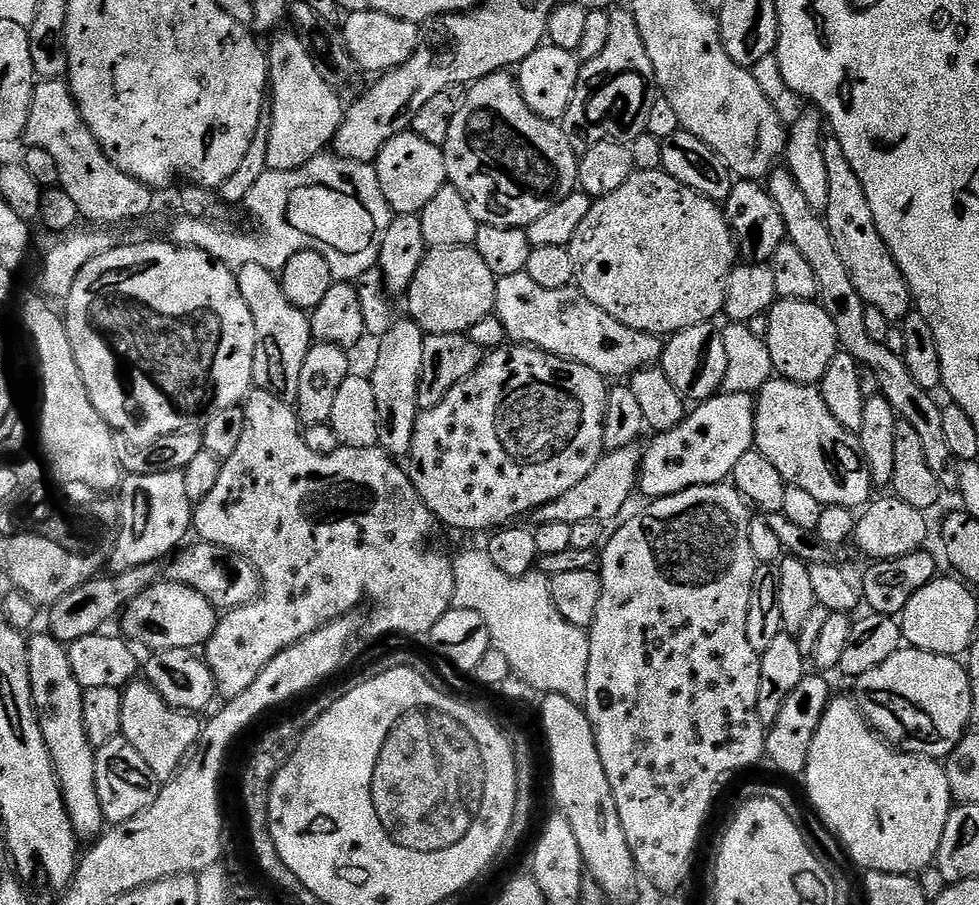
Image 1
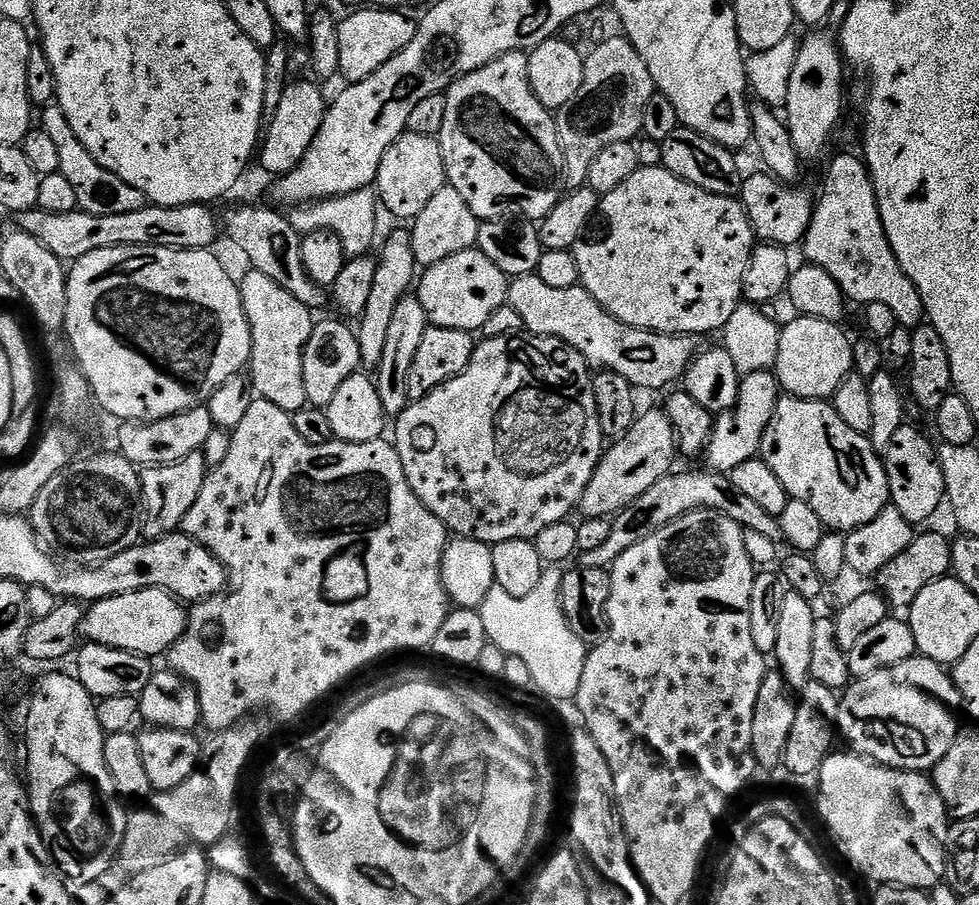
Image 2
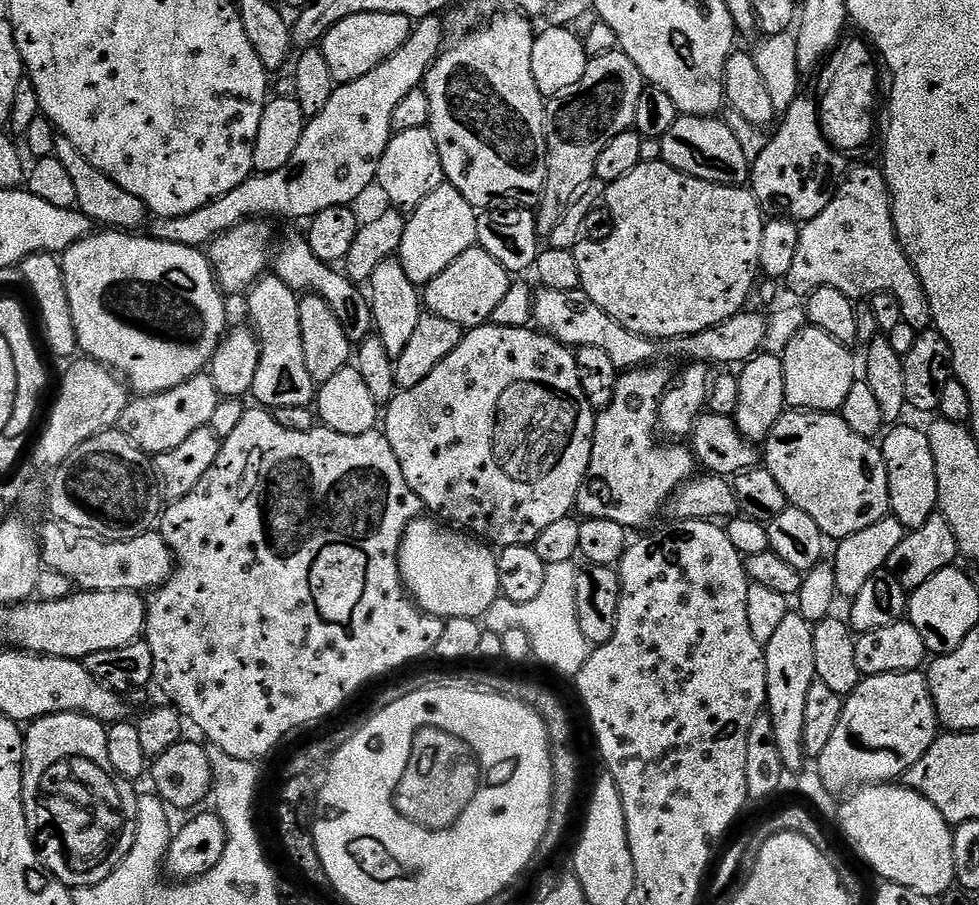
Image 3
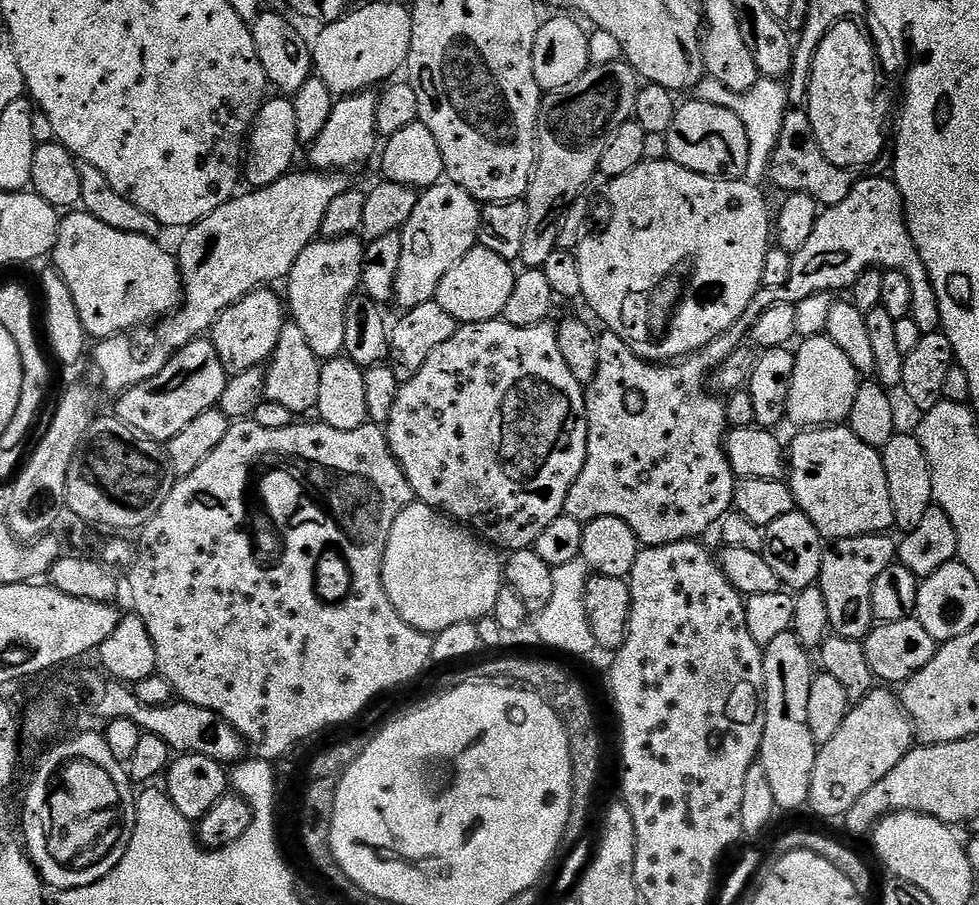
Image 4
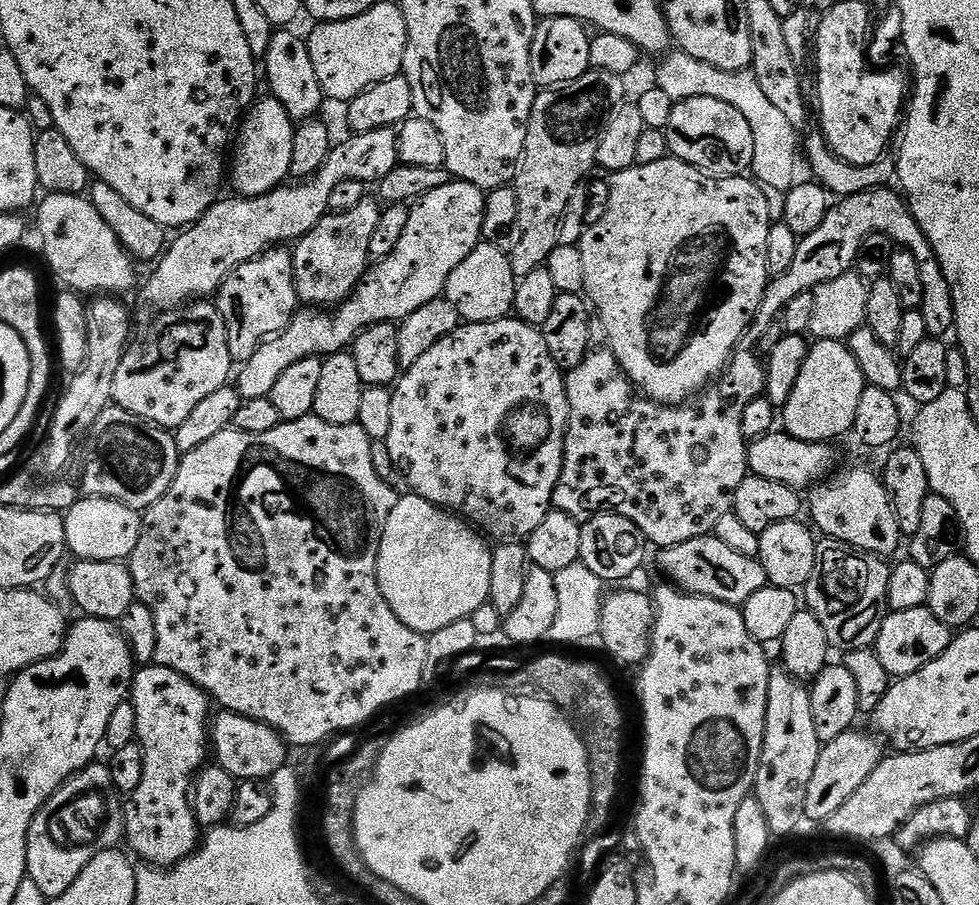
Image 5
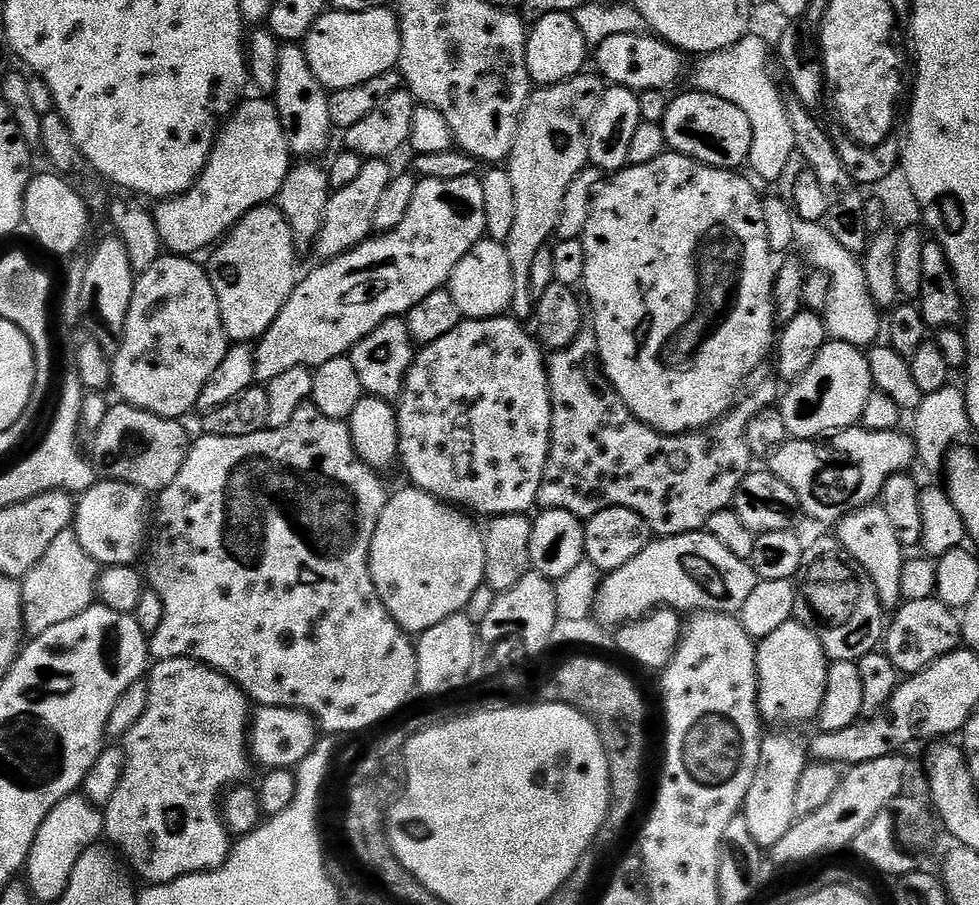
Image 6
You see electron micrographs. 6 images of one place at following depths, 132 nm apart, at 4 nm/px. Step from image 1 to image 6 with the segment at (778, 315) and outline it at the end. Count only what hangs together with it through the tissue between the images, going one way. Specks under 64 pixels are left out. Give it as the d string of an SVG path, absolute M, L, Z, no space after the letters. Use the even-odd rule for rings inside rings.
M837 340L824 344L818 358L814 358L814 366L789 388L792 389L783 393L778 407L782 418L786 418L789 437L797 440L815 440L857 427L862 410L866 410L866 398L870 398L874 390L867 355Z

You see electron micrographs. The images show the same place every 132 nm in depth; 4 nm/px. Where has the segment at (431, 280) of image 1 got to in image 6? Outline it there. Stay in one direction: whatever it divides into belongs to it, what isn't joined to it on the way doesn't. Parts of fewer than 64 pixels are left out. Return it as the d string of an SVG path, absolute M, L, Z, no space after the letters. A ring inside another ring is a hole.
M482 239L454 266L446 285L465 320L489 320L503 316L512 307L514 270L510 270L510 254L501 241Z

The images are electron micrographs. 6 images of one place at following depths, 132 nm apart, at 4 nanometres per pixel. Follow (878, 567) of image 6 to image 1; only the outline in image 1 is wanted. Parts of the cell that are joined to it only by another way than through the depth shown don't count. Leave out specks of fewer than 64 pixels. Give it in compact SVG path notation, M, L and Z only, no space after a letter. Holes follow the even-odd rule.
M773 378L761 386L756 402L756 443L755 451L763 454L782 474L784 483L806 490L818 502L829 508L842 506L860 510L873 499L874 485L868 469L866 458L862 454L860 437L857 433L846 430L826 410L826 402L822 398L819 387L810 384L796 384L793 380Z

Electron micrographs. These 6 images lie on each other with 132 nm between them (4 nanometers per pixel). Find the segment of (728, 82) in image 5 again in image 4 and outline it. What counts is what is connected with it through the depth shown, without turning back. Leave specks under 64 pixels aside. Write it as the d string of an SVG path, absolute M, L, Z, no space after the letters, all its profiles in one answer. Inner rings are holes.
M761 78L753 88L745 92L735 92L722 82L712 80L710 86L712 92L704 92L703 100L710 102L714 106L722 106L738 118L742 118L742 126L746 126L746 134L750 142L750 162L748 163L748 175L746 177L749 184L757 186L763 185L763 180L768 176L770 158L774 154L774 146L778 146L778 138L782 130L782 118L788 109L788 90L779 80L766 80Z

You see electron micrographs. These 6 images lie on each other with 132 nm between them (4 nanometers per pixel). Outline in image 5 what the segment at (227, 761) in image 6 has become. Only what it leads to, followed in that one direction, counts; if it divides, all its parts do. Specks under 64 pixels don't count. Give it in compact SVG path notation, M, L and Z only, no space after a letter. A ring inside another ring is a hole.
M153 663L151 666L141 667L133 675L130 703L138 714L136 738L140 749L144 751L145 762L138 790L131 792L124 804L124 840L137 857L140 855L144 859L145 865L162 869L173 868L175 864L191 856L202 840L202 829L192 809L190 793L196 774L202 767L201 761L192 759L206 748L206 729L210 724L210 697L182 674Z

